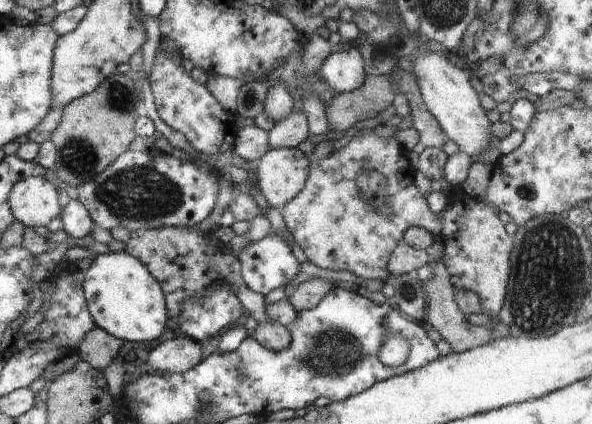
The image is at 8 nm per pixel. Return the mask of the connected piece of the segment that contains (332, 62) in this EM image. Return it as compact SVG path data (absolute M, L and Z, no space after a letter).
M355 46L329 55L319 69L319 73L337 91L337 94L355 91L365 83L367 77L364 59L359 48Z

